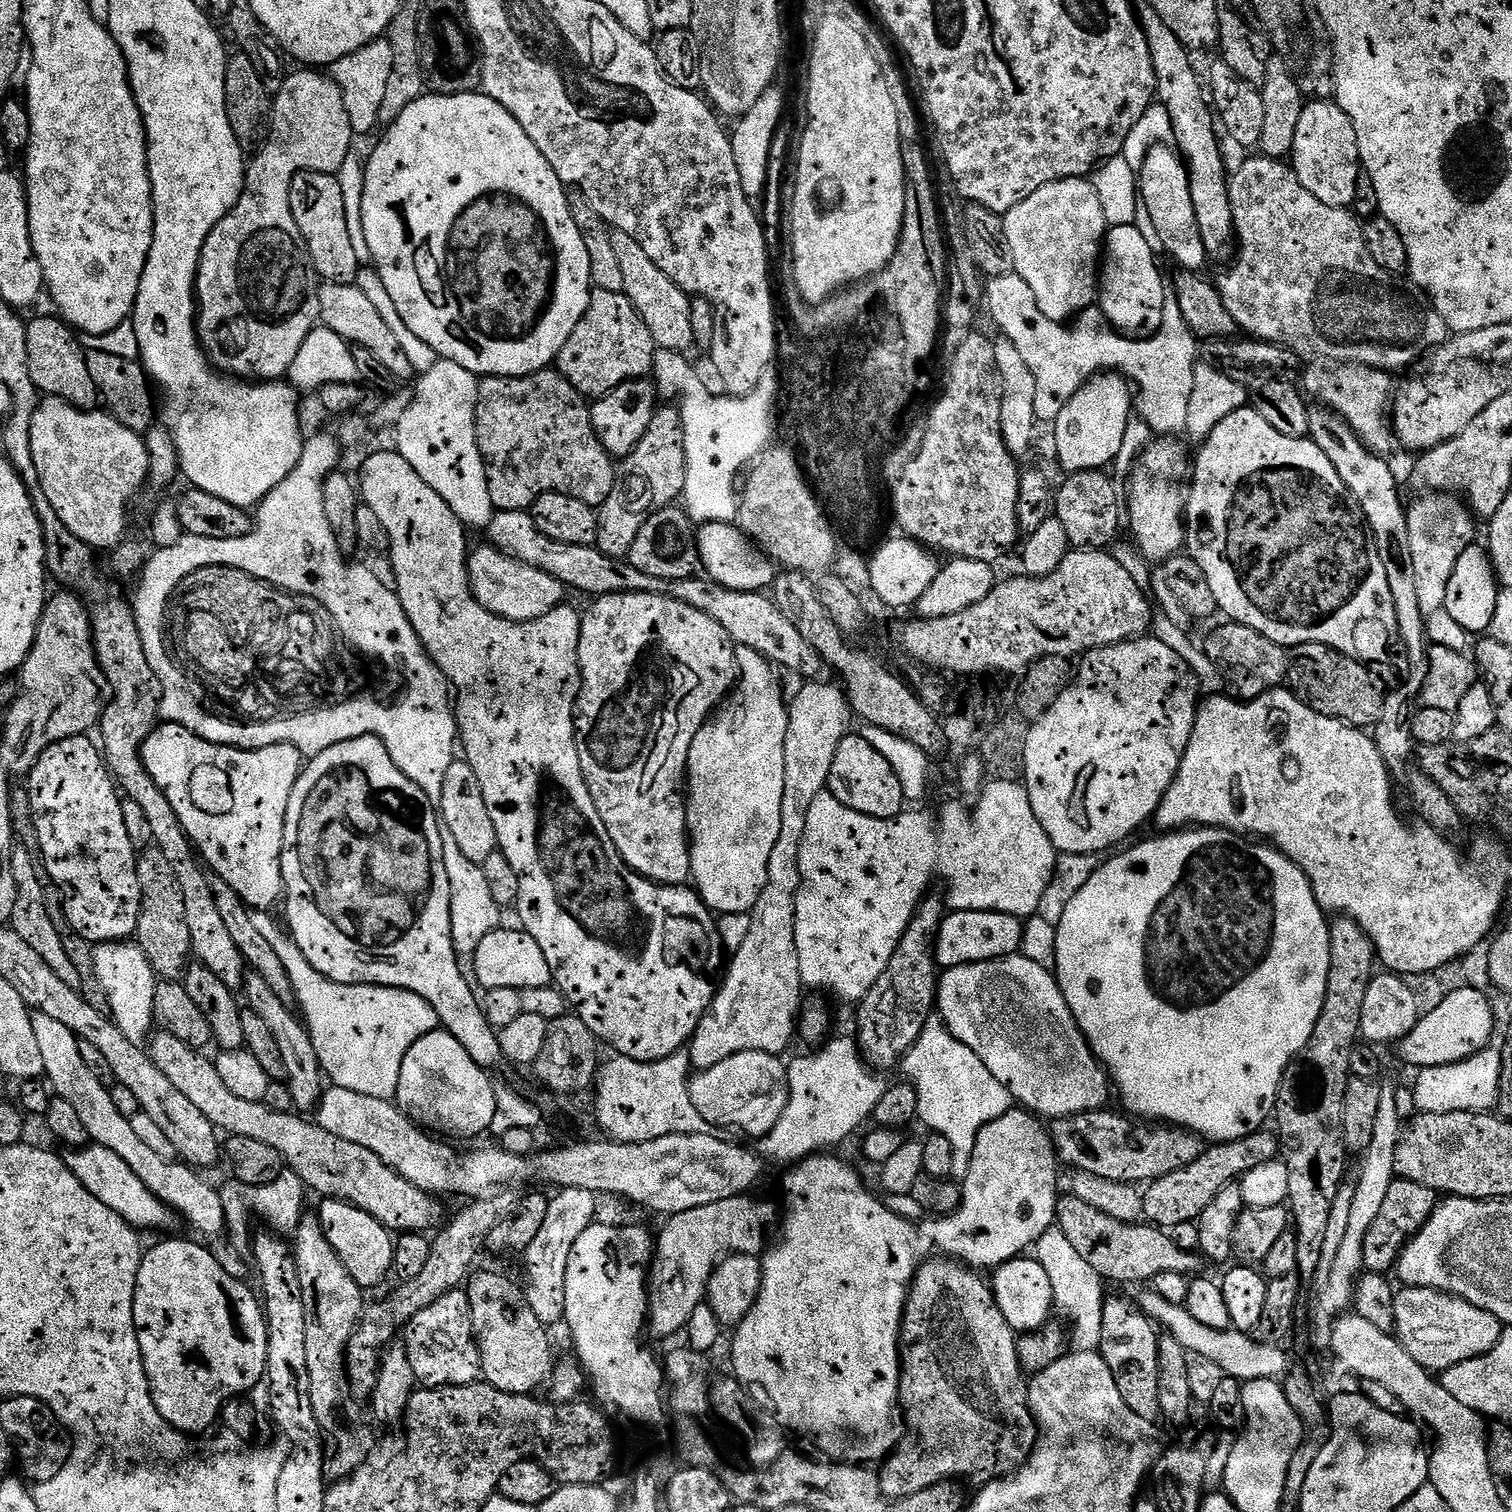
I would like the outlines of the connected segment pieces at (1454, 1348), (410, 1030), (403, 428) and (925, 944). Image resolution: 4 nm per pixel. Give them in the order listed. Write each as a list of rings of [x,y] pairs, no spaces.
[[[1401,1287],[1396,1292],[1394,1302],[1394,1318],[1396,1327],[1394,1334],[1400,1341],[1400,1345],[1429,1372],[1443,1374],[1450,1366],[1458,1366],[1458,1362],[1466,1362],[1470,1358],[1478,1358],[1486,1354],[1500,1341],[1502,1325],[1498,1317],[1466,1302],[1460,1296],[1452,1296],[1449,1292],[1435,1292],[1433,1288]]]
[[[256,910],[252,912],[252,917],[254,927],[277,951],[278,958],[282,958],[282,966],[286,966],[286,974],[290,974],[290,986],[296,995],[299,1015],[314,1042],[314,1050],[318,1054],[318,1062],[325,1077],[335,1087],[354,1090],[354,1094],[366,1094],[370,1098],[392,1100],[398,1090],[398,1074],[402,1074],[402,1062],[406,1058],[410,1046],[414,1046],[414,1042],[418,1042],[418,1038],[440,1028],[440,1019],[438,1014],[434,1014],[434,1006],[430,1006],[430,1002],[426,998],[401,988],[383,988],[377,984],[334,982],[330,978],[318,974],[318,970],[314,970],[314,966],[310,966],[310,962],[306,962],[306,954],[302,954],[302,950],[298,950],[291,935],[281,925],[281,929],[276,925],[272,914],[264,910]]]
[[[361,267],[355,285],[358,290],[362,290],[366,294],[366,298],[373,303],[378,314],[385,319],[386,326],[390,327],[394,336],[398,338],[400,349],[406,354],[413,371],[418,374],[425,372],[416,388],[414,387],[410,406],[406,408],[406,412],[402,414],[402,418],[394,426],[394,432],[396,432],[395,451],[400,452],[402,458],[406,458],[406,462],[410,462],[410,466],[414,466],[414,470],[418,470],[422,482],[426,482],[426,486],[430,486],[430,490],[434,490],[440,495],[442,502],[446,502],[446,506],[450,506],[450,510],[454,510],[454,514],[463,524],[469,529],[487,529],[488,523],[493,518],[494,509],[490,502],[490,490],[486,482],[486,470],[482,462],[482,454],[478,450],[478,442],[476,441],[476,412],[478,390],[480,389],[479,377],[466,370],[464,366],[458,366],[456,362],[439,359],[437,353],[431,350],[426,342],[422,342],[410,330],[406,322],[399,317],[398,310],[395,309],[394,302],[391,301],[390,294],[387,292],[382,278],[376,273],[375,267]]]
[[[933,894],[925,895],[908,929],[902,934],[890,966],[882,970],[882,978],[874,982],[872,989],[859,1001],[856,1012],[854,1039],[865,1064],[873,1070],[892,1068],[901,1063],[904,1053],[910,1051],[918,1034],[926,1027],[934,1012],[938,965],[934,955],[934,934],[946,915],[946,904]]]

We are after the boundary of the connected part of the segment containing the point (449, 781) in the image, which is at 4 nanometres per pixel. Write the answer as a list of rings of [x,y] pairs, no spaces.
[[[463,758],[453,760],[450,770],[446,770],[442,794],[438,797],[438,815],[446,829],[447,839],[456,844],[458,850],[470,858],[470,862],[483,866],[486,858],[498,850],[494,822],[490,822],[486,798],[482,798],[482,786],[468,761]]]

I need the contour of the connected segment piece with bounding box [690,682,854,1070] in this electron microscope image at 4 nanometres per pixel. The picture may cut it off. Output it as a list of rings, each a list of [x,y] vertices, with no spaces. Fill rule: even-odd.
[[[821,682],[805,683],[803,685],[805,688],[802,689],[801,692],[793,698],[793,700],[791,697],[790,703],[788,704],[788,729],[786,730],[786,746],[784,747],[784,749],[786,750],[786,786],[782,786],[782,830],[778,830],[778,842],[774,842],[774,850],[770,854],[770,866],[768,867],[768,873],[766,874],[766,886],[762,886],[762,894],[758,894],[758,902],[754,902],[754,906],[752,907],[752,911],[750,913],[750,926],[748,927],[748,933],[746,934],[746,938],[742,938],[742,942],[738,945],[735,945],[733,952],[736,953],[734,953],[733,956],[731,953],[730,963],[727,965],[726,971],[723,973],[722,983],[719,985],[719,987],[717,987],[716,996],[712,1000],[712,1005],[708,1007],[708,1011],[704,1013],[704,1016],[700,1020],[699,1026],[696,1027],[696,1033],[692,1035],[692,1039],[690,1041],[690,1064],[691,1067],[696,1070],[702,1068],[709,1068],[710,1066],[718,1066],[718,1062],[722,1062],[723,1060],[725,1060],[726,1058],[730,1058],[734,1054],[742,1054],[743,1052],[765,1052],[766,1054],[774,1054],[775,1056],[780,1056],[781,1054],[784,1054],[784,1051],[786,1051],[788,1047],[791,1046],[792,1036],[794,1040],[794,1037],[797,1035],[798,1032],[798,1021],[802,1011],[802,1001],[805,999],[805,997],[803,998],[803,996],[806,995],[806,989],[804,983],[802,982],[802,974],[798,970],[798,946],[794,942],[794,922],[796,921],[796,895],[798,894],[798,890],[800,889],[800,867],[798,866],[798,858],[800,857],[800,851],[802,850],[802,834],[806,834],[806,818],[810,814],[810,805],[814,803],[814,798],[818,798],[818,794],[822,794],[827,789],[828,779],[830,778],[830,766],[834,766],[834,754],[838,754],[838,746],[842,742],[842,738],[846,735],[849,735],[850,728],[848,728],[848,723],[850,723],[851,720],[854,720],[854,713],[851,707],[846,706],[845,693],[841,691],[839,687],[837,687],[838,689],[836,689],[835,686],[832,684],[820,683]]]

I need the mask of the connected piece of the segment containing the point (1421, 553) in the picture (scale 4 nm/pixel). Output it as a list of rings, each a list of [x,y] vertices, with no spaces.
[[[1433,491],[1421,496],[1424,496],[1421,500],[1409,503],[1406,511],[1418,606],[1422,606],[1422,614],[1427,618],[1435,611],[1444,610],[1450,574],[1454,574],[1454,566],[1458,563],[1462,550],[1466,550],[1477,539],[1478,520],[1459,495]]]

